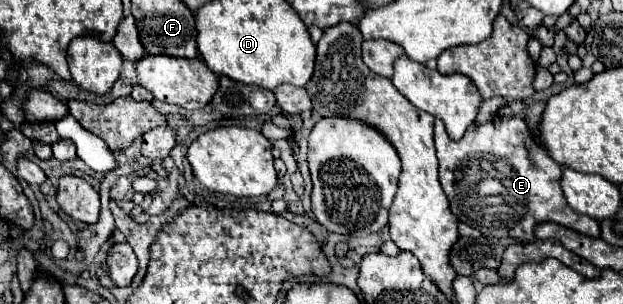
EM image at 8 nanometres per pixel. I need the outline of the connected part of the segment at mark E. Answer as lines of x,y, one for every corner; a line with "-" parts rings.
496,115
492,121
484,125
470,125
460,141
450,139
444,123
436,119
434,141
436,141
436,157
440,161
440,183
450,201
452,213
458,217
458,221
482,231
482,235
494,237
494,239
514,237
514,239
520,239
522,243
532,243
536,241
534,227
538,223
552,221
568,229
580,231
588,237
600,237
600,225
596,219
570,211
570,205
566,203
562,189
560,189
562,165
554,163
546,155
546,151
538,147
536,141
530,139
530,131
520,117

